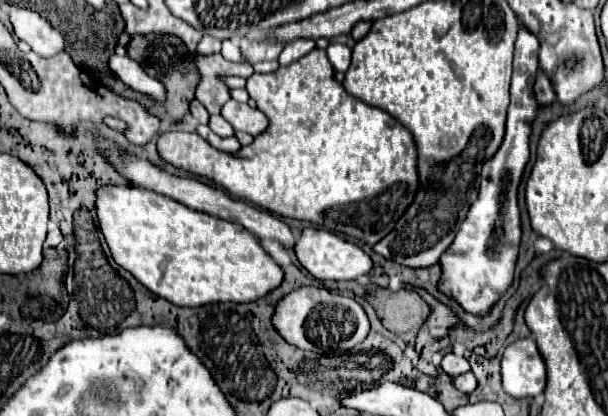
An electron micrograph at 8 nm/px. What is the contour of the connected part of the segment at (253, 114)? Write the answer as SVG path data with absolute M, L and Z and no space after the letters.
M228 100L222 106L222 116L232 124L234 130L248 132L252 136L264 132L268 126L268 118L258 108L250 108L248 104L240 104L234 100Z

